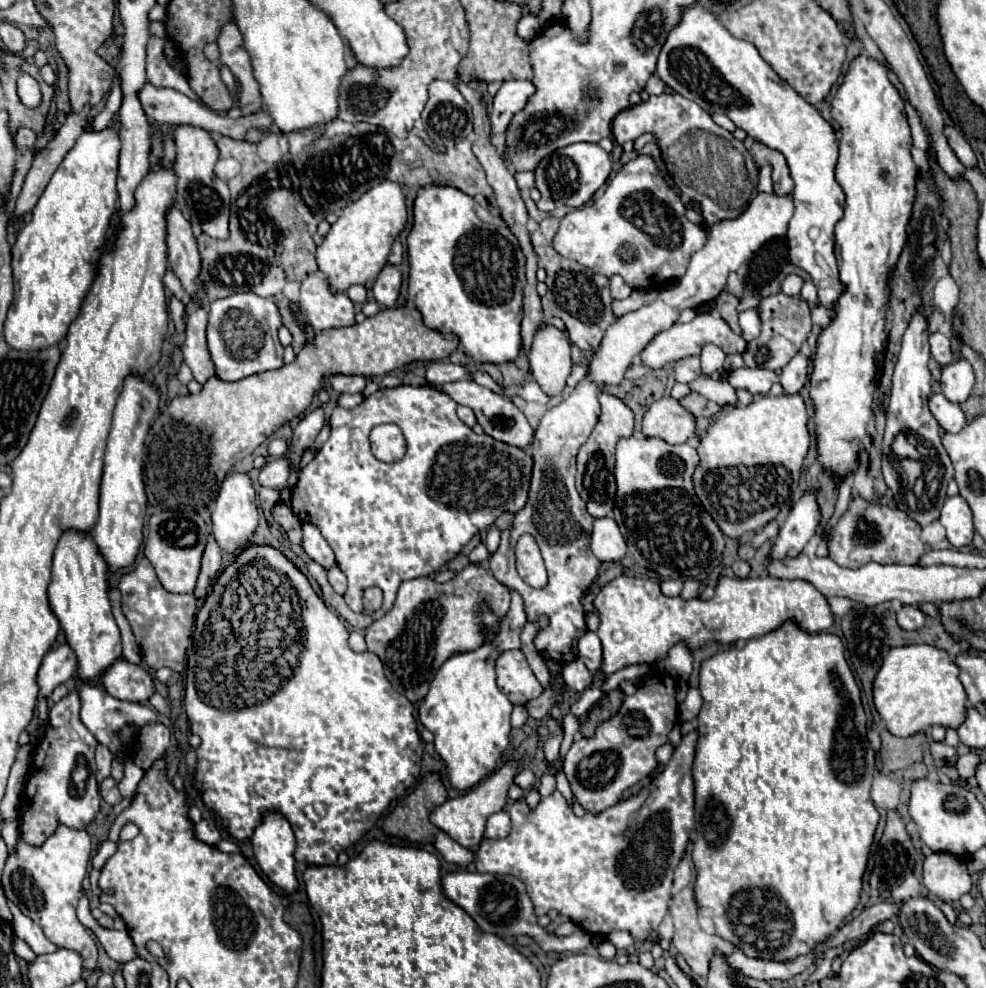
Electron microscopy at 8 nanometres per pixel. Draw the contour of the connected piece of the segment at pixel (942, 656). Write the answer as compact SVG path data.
M931 645L893 647L873 681L873 703L887 729L897 737L911 737L931 725L957 729L965 719L967 693L959 681L959 667L943 649Z

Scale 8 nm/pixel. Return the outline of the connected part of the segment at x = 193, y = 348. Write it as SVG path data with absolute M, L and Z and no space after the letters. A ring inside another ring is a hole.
M195 309L187 319L187 339L183 345L183 359L193 371L195 381L199 381L201 385L215 375L215 365L211 363L211 353L207 351L205 327L207 327L207 311Z

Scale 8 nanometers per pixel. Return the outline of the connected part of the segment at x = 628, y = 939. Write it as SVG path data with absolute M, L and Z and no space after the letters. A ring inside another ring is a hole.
M613 931L613 933L609 933L605 939L611 941L611 943L613 943L617 949L621 949L621 951L635 945L635 939L633 939L633 935L631 935L629 931Z

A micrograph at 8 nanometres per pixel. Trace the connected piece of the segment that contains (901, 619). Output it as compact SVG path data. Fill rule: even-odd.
M903 605L897 611L897 623L907 631L919 629L925 623L925 613L917 605Z

